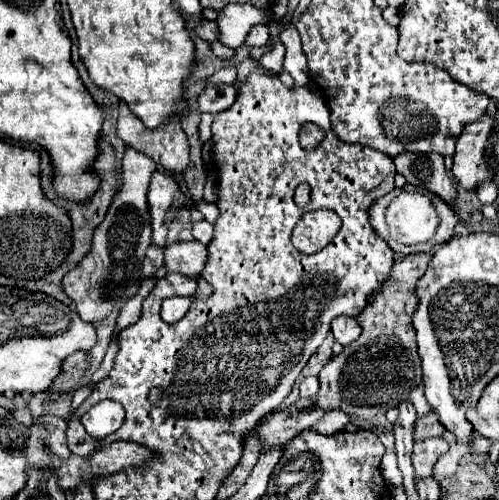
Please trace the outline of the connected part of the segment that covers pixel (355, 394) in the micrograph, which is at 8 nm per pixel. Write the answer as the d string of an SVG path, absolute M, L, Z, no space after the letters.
M417 253L395 263L387 285L383 285L371 297L371 303L365 307L365 311L357 315L357 321L363 329L359 339L321 369L319 393L311 399L299 399L289 409L279 411L257 425L259 431L251 437L257 437L263 443L263 449L271 447L271 443L289 443L301 431L311 429L327 411L339 409L347 415L369 419L407 401L409 393L421 387L421 359L417 355L411 319L419 303L415 283L427 271L431 257L433 253Z

